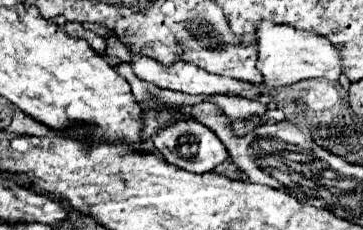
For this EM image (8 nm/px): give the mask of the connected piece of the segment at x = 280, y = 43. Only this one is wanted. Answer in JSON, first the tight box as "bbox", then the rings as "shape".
{"bbox":[257,23,343,87],"shape":[[[261,23],[257,27],[257,49],[259,49],[259,61],[257,69],[265,77],[265,83],[269,87],[289,85],[301,79],[309,77],[325,77],[337,81],[343,73],[341,69],[341,57],[337,45],[329,43],[325,37],[315,33],[301,33],[289,25],[273,25],[273,23]]]}

